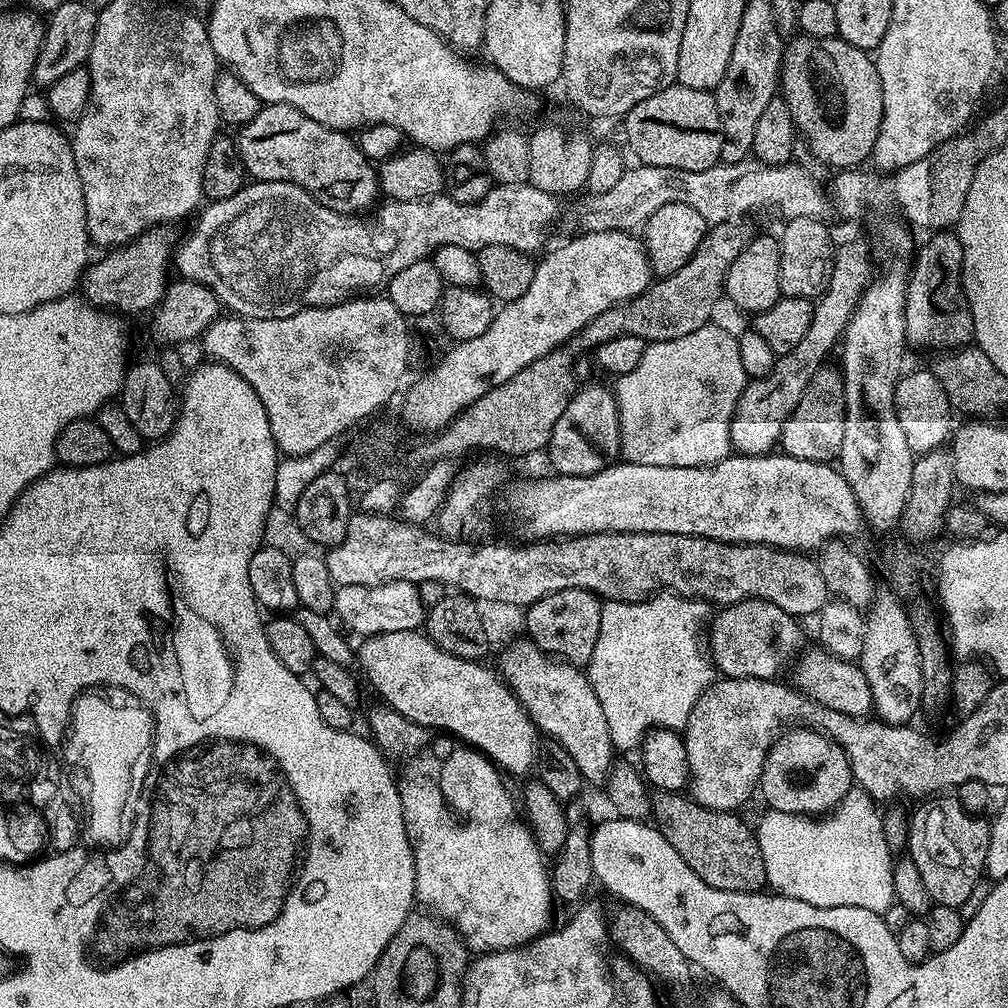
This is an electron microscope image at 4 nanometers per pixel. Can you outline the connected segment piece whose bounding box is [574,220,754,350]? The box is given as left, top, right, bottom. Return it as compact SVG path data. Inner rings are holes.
M731 220L725 224L711 225L705 231L702 242L698 242L698 250L694 250L692 257L678 271L669 276L659 277L655 282L649 284L646 291L638 294L632 300L627 300L625 304L616 304L610 310L598 314L598 318L594 318L585 328L576 333L574 344L580 348L594 350L602 342L618 336L637 336L646 342L651 342L682 338L682 334L694 334L694 330L698 330L703 324L707 324L713 319L712 311L715 310L720 296L722 300L725 295L724 276L730 270L734 258L738 258L738 254L754 235L753 229L748 229L744 224L747 223Z

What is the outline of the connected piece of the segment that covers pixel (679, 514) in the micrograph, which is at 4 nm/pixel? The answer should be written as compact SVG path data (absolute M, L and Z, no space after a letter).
M733 454L727 456L722 462L714 462L710 466L642 466L627 462L613 462L607 468L598 470L589 476L562 476L547 474L541 480L528 480L514 496L514 506L518 520L526 531L538 534L540 538L554 538L556 534L571 538L573 536L589 536L595 532L645 532L646 534L690 534L691 536L705 536L711 540L730 542L731 544L769 544L772 548L786 548L789 552L802 552L805 554L820 550L828 541L837 538L851 538L859 528L862 528L860 506L854 498L854 490L840 473L839 467L831 463L819 464L813 460L803 460L783 454L769 454L766 456L745 456Z

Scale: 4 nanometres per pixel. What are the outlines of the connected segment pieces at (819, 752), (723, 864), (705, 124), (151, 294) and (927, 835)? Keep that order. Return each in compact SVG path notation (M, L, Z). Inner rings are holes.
M792 726L781 731L770 746L762 766L758 792L761 797L764 795L767 807L773 812L828 814L853 787L850 762L842 746L825 736L823 731Z
M659 790L651 793L652 797L652 815L655 827L659 828L661 834L682 854L682 862L702 878L710 886L718 890L727 892L760 892L765 887L768 875L766 866L762 858L762 850L756 841L756 833L744 820L739 820L736 812L719 812L710 810L702 806L697 800L692 799L691 795L684 792L661 792Z
M678 82L674 83L668 88L650 94L650 98L638 102L638 106L634 106L624 115L622 124L624 124L624 136L628 139L627 151L629 153L632 151L639 163L666 166L674 170L706 170L710 166L721 163L724 135L716 98L712 92L694 90Z
M161 226L159 228L152 228L149 232L144 232L138 239L133 240L127 246L121 246L105 251L104 256L100 261L93 263L91 266L85 268L82 277L82 291L83 299L94 307L101 310L115 310L117 313L125 314L124 312L144 312L155 309L160 301L164 298L165 292L170 285L170 278L168 278L168 268L170 272L170 261L174 256L174 240L172 244L173 229L168 226Z
M937 794L917 804L920 805L916 813L911 813L908 825L907 855L918 866L933 905L960 908L971 898L980 875L985 875L989 821L983 815L967 812L952 794Z

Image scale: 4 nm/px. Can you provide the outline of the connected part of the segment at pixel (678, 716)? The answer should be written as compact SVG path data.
M661 590L639 601L608 600L601 605L598 640L586 675L598 695L617 751L637 749L654 729L681 731L688 724L694 704L716 678L706 645L709 609L707 601L678 595L671 590Z

